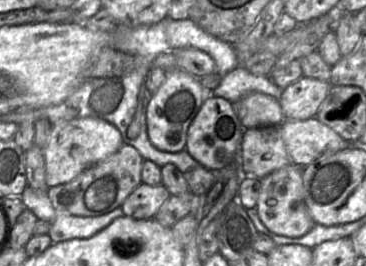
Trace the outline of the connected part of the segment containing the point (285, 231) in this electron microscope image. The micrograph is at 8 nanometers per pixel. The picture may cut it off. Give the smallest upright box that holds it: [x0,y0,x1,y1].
[257,163,315,237]

